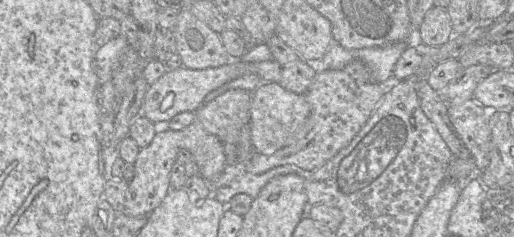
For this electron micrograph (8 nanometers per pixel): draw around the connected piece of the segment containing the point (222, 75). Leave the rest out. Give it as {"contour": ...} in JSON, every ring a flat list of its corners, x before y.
{"contour":[[239,58,219,67,189,69,182,66,174,70,167,70,162,77,148,87,142,103,142,114,154,124,162,121,168,122,181,112,195,113,204,104,204,98,208,93,231,80,255,74,262,82,279,82,281,70,282,66,273,58,262,62,247,62]]}

